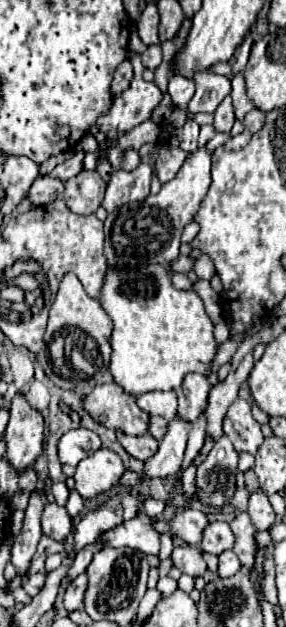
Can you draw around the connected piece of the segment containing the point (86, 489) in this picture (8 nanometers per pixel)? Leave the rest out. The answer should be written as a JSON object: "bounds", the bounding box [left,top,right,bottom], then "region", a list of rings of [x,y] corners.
{"bounds":[74,448,126,500],"region":[[[100,448],[76,466],[74,488],[86,500],[96,498],[98,494],[110,490],[120,480],[124,470],[126,468],[116,452]]]}

